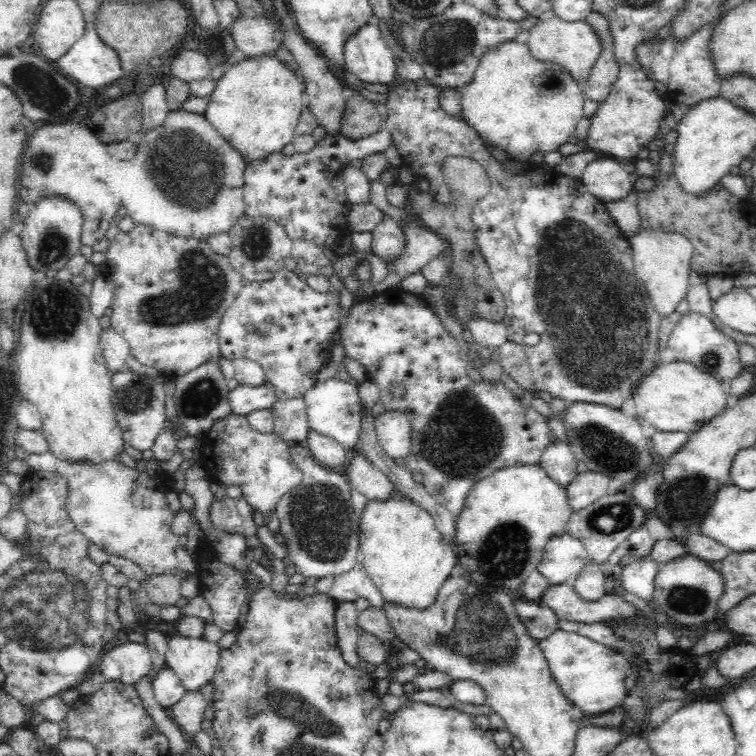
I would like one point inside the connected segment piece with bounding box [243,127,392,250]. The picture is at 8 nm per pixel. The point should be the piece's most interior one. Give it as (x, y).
(304, 192)

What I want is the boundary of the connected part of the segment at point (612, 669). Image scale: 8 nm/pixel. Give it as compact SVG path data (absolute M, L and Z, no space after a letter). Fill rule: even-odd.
M556 629L550 636L539 640L538 644L563 696L582 709L586 716L604 714L622 705L627 694L624 680L632 672L625 653L590 640L584 635L562 629Z

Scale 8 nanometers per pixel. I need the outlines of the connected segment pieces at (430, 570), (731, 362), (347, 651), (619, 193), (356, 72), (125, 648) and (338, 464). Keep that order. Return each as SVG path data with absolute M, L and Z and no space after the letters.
M395 491L388 500L368 500L359 522L359 561L385 602L428 608L456 566L457 548L442 538L421 506Z
M692 310L674 325L667 348L674 353L675 361L691 363L725 385L737 378L745 368L738 357L737 343L718 330L706 316Z
M354 602L337 603L336 614L334 614L338 647L340 647L342 657L350 667L356 667L360 661L360 655L357 653L357 642L360 638L356 624L358 614L359 611Z
M596 158L594 162L586 165L580 180L590 194L603 202L622 200L628 192L634 189L630 173L624 170L617 159Z
M366 23L344 44L344 60L348 72L363 83L388 84L397 82L393 52L386 46L379 25Z
M125 640L102 656L98 672L107 680L135 685L151 671L151 664L151 654L146 643Z
M309 429L307 442L304 446L310 450L314 460L317 460L326 468L344 473L350 454L332 438Z

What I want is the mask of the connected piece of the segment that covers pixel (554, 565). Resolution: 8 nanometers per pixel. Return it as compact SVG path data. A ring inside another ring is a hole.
M564 532L548 540L537 569L550 585L571 585L588 562L582 541Z

